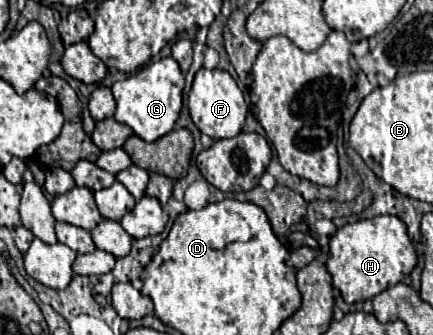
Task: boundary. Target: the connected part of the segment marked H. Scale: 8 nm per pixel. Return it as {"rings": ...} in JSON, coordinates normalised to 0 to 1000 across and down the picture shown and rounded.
{"rings":[[[875,642],[834,654],[778,684],[760,719],[760,761],[751,779],[755,809],[801,904],[861,893],[871,875],[926,845],[963,791],[963,755],[940,707],[940,672],[912,642]]]}

